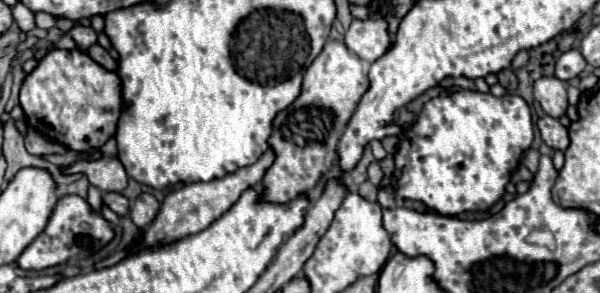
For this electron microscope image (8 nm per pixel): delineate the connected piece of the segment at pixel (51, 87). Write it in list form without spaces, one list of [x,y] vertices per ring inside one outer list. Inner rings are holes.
[[[51,49],[25,77],[19,93],[27,125],[71,151],[101,147],[115,135],[121,113],[119,77],[79,49]]]

